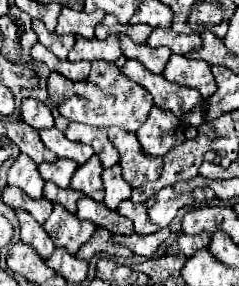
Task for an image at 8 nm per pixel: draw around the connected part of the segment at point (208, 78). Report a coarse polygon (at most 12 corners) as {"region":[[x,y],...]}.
{"region":[[173,54],[163,70],[171,82],[197,88],[199,106],[183,122],[203,122],[217,90],[209,64]]}

